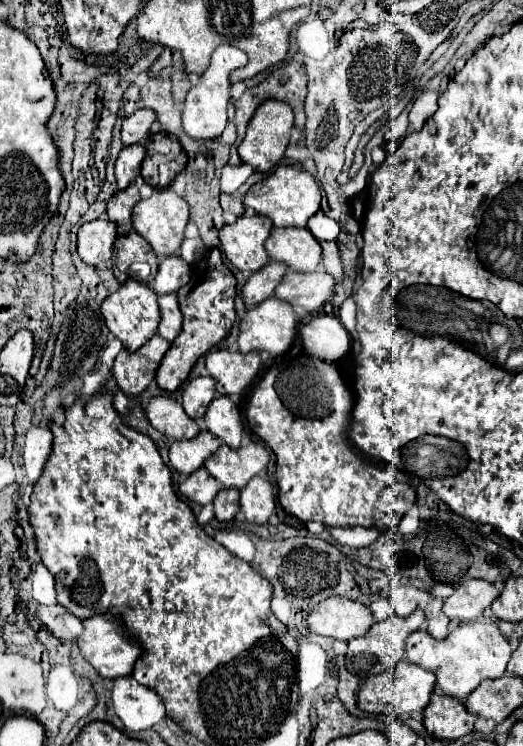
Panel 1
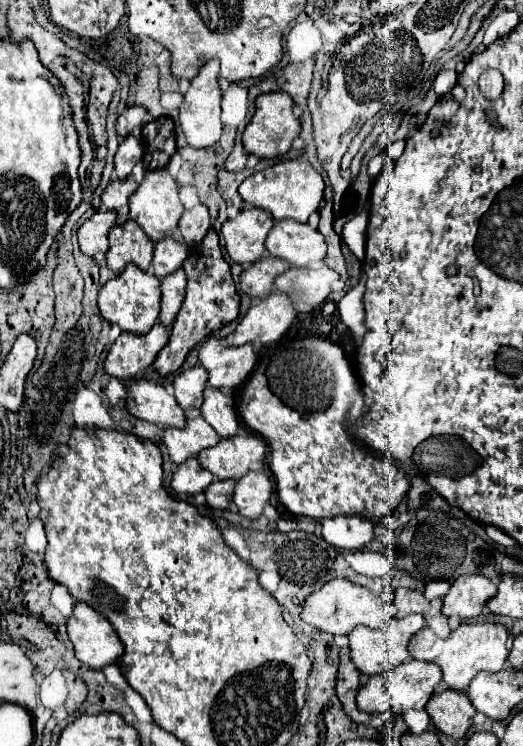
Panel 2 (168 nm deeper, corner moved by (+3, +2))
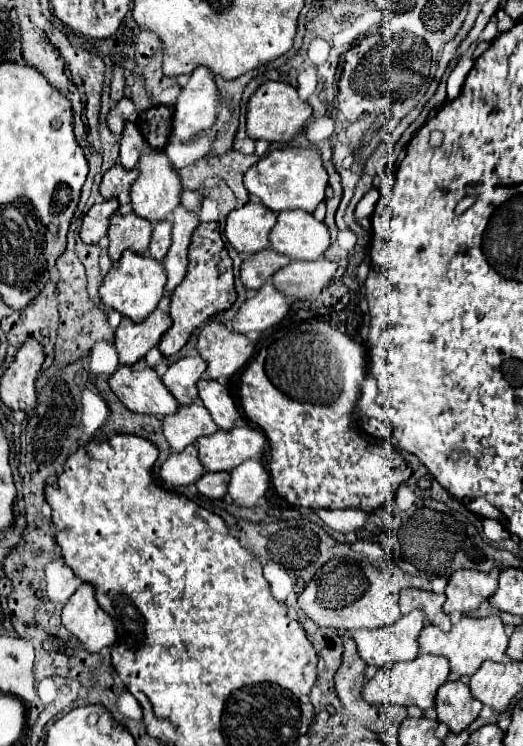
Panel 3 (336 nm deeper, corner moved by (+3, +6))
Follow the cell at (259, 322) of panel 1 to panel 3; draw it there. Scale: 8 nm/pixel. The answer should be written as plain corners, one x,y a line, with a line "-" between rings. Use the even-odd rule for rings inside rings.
264,284
252,298
248,298
236,318
232,320
232,330
248,334
252,330
264,332
280,324
290,310
290,304
284,294
280,294
272,284

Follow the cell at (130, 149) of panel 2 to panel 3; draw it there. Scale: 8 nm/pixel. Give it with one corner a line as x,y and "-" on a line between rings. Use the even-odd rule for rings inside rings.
128,122
124,126
124,132
122,132
122,140
120,140
120,164
126,168
126,170
132,170
136,164
138,164
138,158
144,150
144,136
140,134
140,130
136,128
136,124

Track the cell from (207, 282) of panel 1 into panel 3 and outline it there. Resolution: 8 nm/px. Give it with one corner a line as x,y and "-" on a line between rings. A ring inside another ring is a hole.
206,222
200,224
198,230
192,234
192,244
188,252
190,264
186,278
176,286
172,292
172,328
162,336
158,350
168,358
174,356
190,338
190,334
204,324
206,320
214,318
216,314
222,314
236,302
236,290
234,290
234,276
232,276
232,258
228,256
224,242
220,238
218,222

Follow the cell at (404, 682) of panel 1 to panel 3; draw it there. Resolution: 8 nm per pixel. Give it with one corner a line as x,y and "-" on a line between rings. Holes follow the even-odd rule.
418,656
412,662
394,662
376,672
374,678
370,678
362,690
364,700
370,704
398,704
398,706
418,706
422,710
428,710
434,706
436,690
446,682
448,678
448,660
442,656

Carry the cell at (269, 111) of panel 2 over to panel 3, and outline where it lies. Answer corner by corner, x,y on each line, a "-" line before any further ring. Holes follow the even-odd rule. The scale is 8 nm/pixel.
264,82
250,98
248,112
246,112
246,132
252,140
266,140
266,142
290,142
300,128
308,122
312,108
300,100
296,88
284,82

